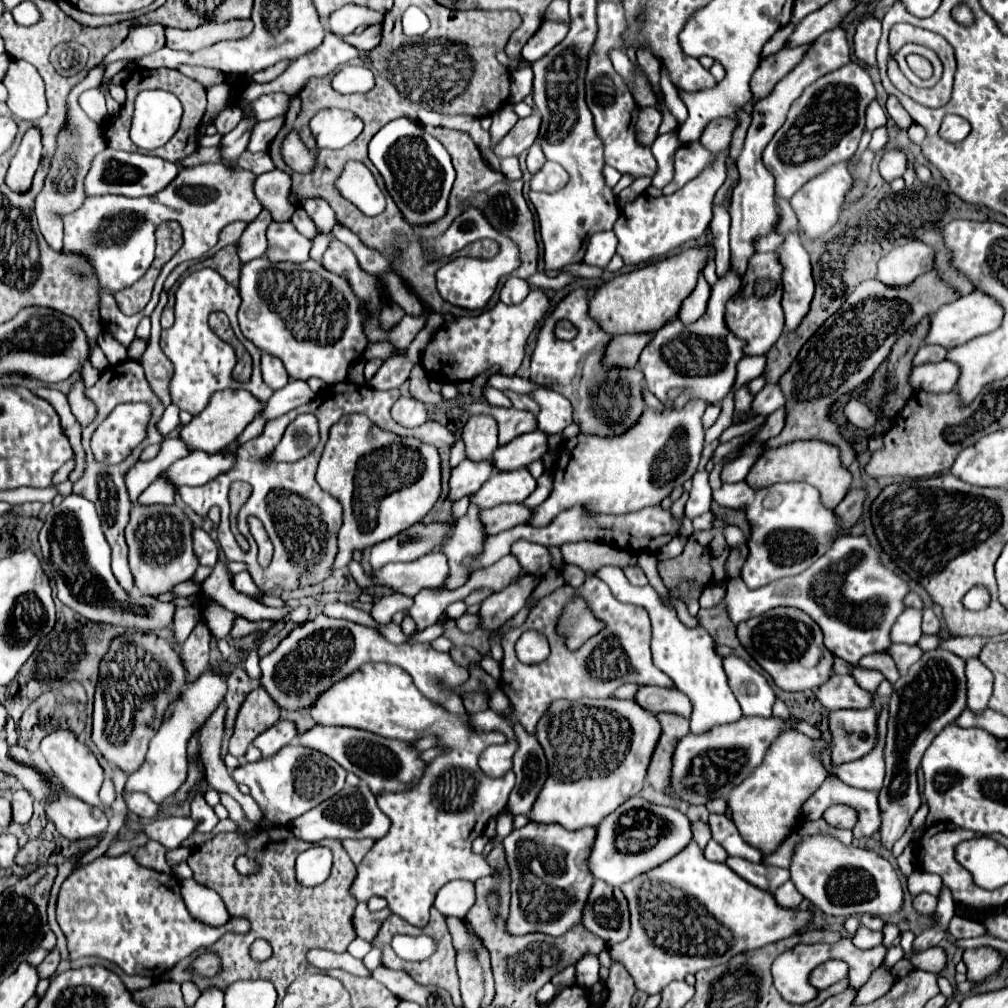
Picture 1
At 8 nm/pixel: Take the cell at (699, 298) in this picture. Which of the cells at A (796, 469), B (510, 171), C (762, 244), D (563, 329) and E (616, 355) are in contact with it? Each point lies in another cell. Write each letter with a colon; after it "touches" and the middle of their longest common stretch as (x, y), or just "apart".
A: apart
B: apart
C: apart
D: apart
E: apart

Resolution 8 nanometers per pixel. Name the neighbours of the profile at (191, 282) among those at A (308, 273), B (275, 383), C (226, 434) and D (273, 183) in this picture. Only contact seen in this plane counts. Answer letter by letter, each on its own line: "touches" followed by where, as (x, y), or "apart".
A: touches (238, 323)
B: touches (261, 374)
C: touches (230, 388)
D: apart

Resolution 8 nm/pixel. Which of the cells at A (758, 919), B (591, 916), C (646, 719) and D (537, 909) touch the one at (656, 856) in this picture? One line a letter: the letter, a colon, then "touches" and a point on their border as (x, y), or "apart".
A: touches (656, 866)
B: touches (607, 883)
C: touches (619, 806)
D: touches (591, 853)

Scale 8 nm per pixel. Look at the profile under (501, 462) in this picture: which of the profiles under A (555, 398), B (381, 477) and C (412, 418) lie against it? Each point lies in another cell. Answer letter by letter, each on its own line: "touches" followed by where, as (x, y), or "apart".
A: touches (542, 431)
B: apart
C: apart

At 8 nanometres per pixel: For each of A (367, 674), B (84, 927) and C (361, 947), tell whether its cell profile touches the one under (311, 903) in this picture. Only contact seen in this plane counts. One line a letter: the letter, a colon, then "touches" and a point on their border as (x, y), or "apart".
A: touches (351, 886)
B: touches (235, 933)
C: touches (349, 944)

